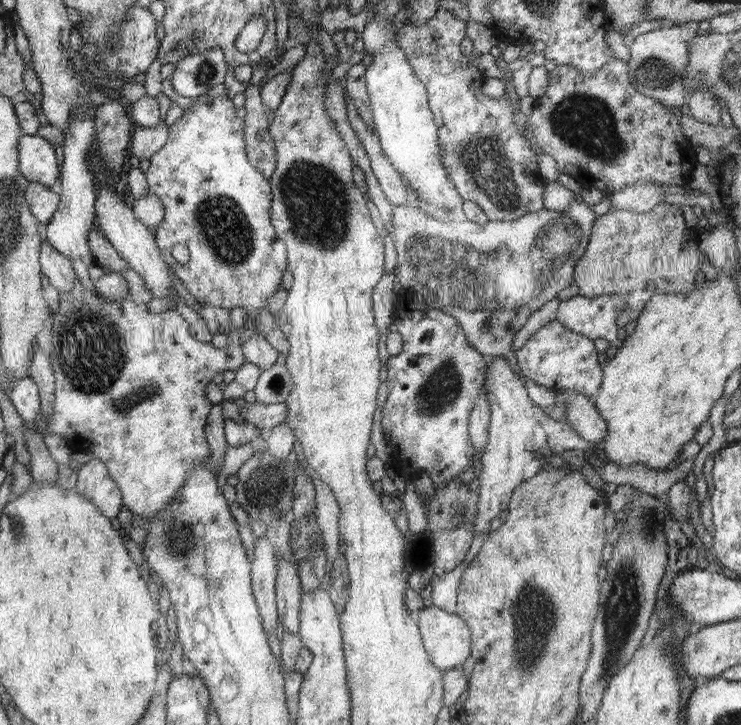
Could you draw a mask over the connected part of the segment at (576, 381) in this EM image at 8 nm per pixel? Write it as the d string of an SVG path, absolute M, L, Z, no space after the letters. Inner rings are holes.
M556 320L532 334L526 344L514 352L520 374L524 378L530 378L553 391L588 396L592 401L598 396L602 384L602 366L598 362L598 353L591 338L570 330Z

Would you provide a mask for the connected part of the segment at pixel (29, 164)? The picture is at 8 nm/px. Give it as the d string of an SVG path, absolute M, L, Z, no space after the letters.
M26 134L19 139L19 163L21 174L29 182L38 182L54 189L60 166L56 150L40 135Z

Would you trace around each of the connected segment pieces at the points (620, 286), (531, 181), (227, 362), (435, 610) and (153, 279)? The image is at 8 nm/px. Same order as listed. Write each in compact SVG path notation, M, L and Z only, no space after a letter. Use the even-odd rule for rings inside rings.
M666 202L660 203L646 213L613 210L598 217L593 226L588 248L581 260L574 265L574 285L578 288L579 296L596 299L615 295L626 301L626 307L622 309L622 313L618 313L619 327L637 320L654 294L687 294L696 288L694 276L700 270L698 234L686 226L684 218L678 216L674 218L674 214L682 216L682 210L678 206Z
M440 8L434 18L424 26L414 26L405 21L399 25L396 40L405 51L406 58L425 83L429 94L429 106L437 122L438 136L442 147L442 164L445 164L455 190L464 200L472 200L484 211L489 222L514 221L526 214L544 209L542 194L546 180L540 176L536 156L530 150L531 144L518 132L508 94L500 100L482 94L482 72L462 54L460 44L464 36L464 21L452 16L452 12Z
M77 276L72 289L61 292L59 297L58 311L49 324L51 330L56 330L56 334L52 334L51 356L55 374L54 413L42 415L40 410L34 422L37 431L42 435L61 435L72 450L86 451L100 458L120 489L122 506L148 523L154 513L166 508L181 492L190 469L202 465L208 457L204 426L212 404L206 398L206 386L218 372L235 371L246 364L241 340L249 322L245 322L242 330L230 331L230 342L218 349L211 342L196 340L178 311L154 313L148 309L148 303L137 303L129 298L103 300L95 290L84 288Z
M437 606L418 611L428 654L441 670L462 668L472 658L472 632L465 619Z
M104 180L99 184L97 202L96 227L108 239L112 246L128 261L128 265L133 271L143 276L145 284L153 293L153 298L164 299L164 296L170 296L168 286L172 284L168 268L160 256L160 248L154 244L154 233L146 227L132 212L132 208L124 202L124 198L116 192L114 185L108 184Z

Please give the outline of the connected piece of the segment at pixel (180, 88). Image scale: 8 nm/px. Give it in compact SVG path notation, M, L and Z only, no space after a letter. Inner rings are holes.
M219 47L202 53L190 53L175 64L170 82L179 97L204 94L224 82L229 63Z

